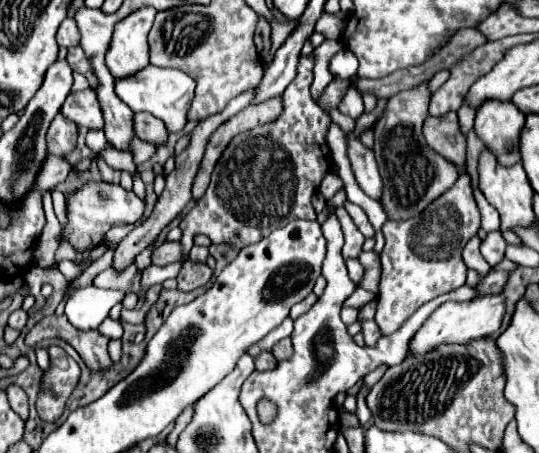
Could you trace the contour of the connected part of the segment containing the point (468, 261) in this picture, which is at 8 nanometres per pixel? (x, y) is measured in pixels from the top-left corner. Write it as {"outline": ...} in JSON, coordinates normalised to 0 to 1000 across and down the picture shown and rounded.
{"outline":[[[885,521],[874,525],[870,539],[859,552],[859,574],[863,574],[863,583],[870,594],[885,598],[885,605],[889,605],[889,623],[892,623],[896,609],[904,609],[904,600],[911,596],[911,587],[896,574],[896,565],[889,556],[889,539],[892,539],[892,530]]]}

